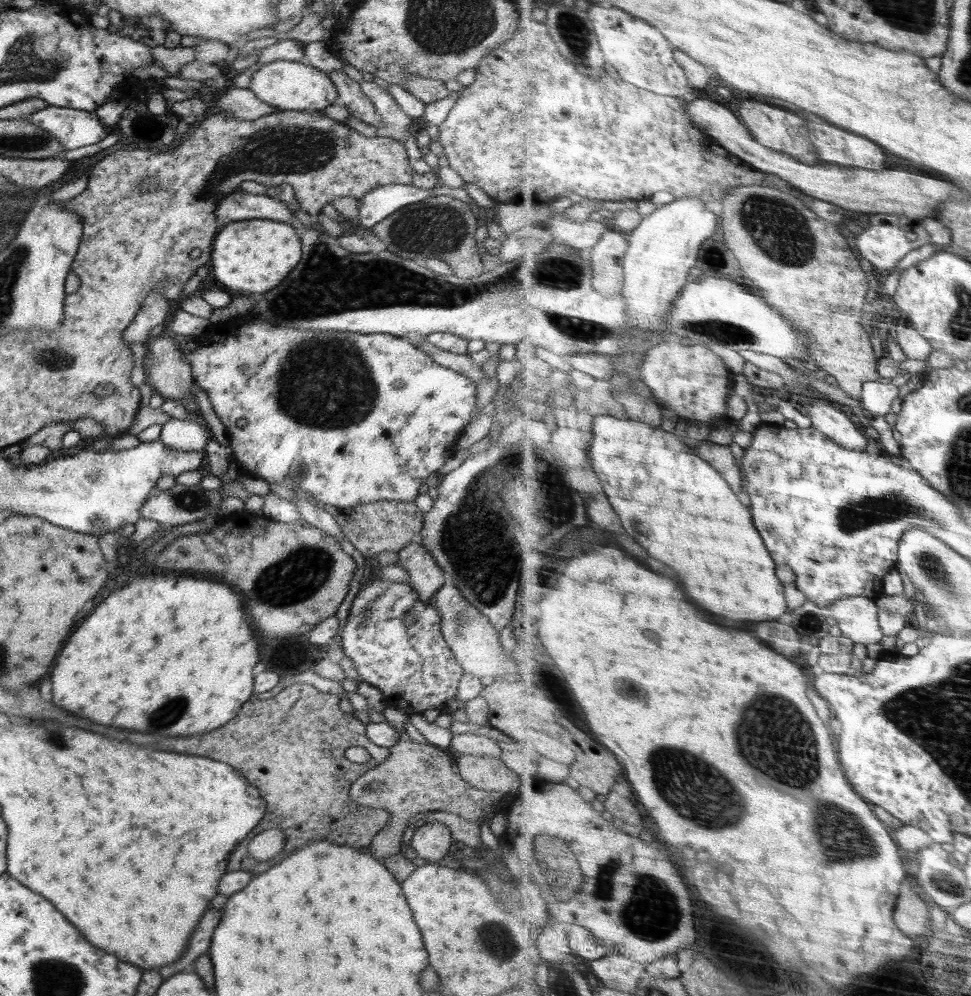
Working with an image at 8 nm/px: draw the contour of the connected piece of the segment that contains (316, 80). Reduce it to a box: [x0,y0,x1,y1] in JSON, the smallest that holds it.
[248,60,337,111]

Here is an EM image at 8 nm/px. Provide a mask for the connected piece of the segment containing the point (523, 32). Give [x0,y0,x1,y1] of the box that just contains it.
[438,22,806,212]

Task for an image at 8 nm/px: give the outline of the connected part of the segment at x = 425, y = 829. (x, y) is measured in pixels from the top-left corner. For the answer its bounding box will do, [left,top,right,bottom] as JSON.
[410,822,453,863]

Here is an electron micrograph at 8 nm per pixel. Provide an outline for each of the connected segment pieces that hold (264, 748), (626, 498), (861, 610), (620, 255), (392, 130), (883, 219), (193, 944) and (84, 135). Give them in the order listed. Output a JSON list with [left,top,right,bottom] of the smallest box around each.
[[156,683,391,874],[591,415,790,630],[826,596,884,644],[589,230,630,296],[359,81,413,144],[857,213,932,270],[160,910,222,980],[24,105,109,150]]

